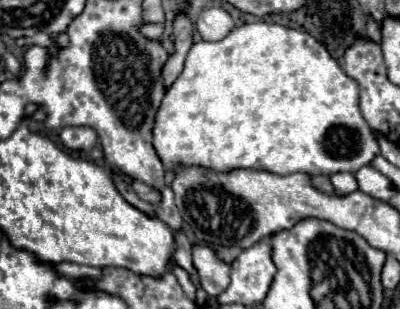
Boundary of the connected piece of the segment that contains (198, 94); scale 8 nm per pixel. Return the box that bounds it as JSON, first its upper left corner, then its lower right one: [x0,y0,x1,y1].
[154,21,380,175]

